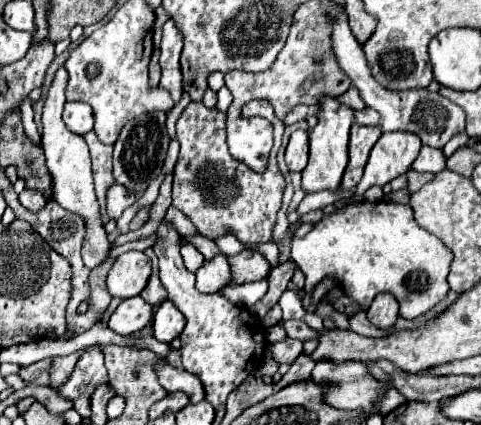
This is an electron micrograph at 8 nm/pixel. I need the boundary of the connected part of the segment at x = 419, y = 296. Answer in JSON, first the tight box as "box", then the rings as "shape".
{"box":[291,200,453,320],"shape":[[[363,200],[323,216],[323,220],[313,224],[305,238],[293,238],[291,260],[305,274],[307,298],[303,298],[302,303],[307,312],[314,313],[317,307],[311,292],[323,278],[331,276],[345,294],[363,308],[367,308],[381,292],[393,294],[401,306],[401,316],[411,320],[445,298],[453,256],[437,236],[415,222],[409,204]]]}

